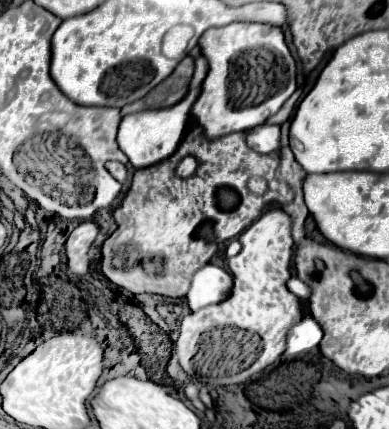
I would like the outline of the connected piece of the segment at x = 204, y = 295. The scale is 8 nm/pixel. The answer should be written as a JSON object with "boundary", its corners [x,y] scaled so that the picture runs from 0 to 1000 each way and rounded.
{"boundary":[[[555,618],[519,622],[499,646],[488,678],[478,683],[483,716],[509,725],[540,706],[566,706],[591,688],[596,674],[596,641]]]}

